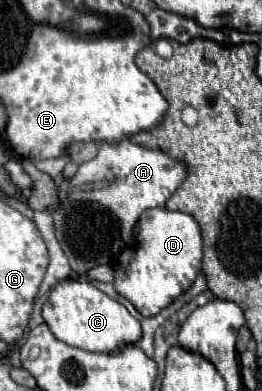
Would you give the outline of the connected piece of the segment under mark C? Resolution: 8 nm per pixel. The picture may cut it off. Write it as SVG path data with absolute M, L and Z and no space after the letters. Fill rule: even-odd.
M73 277L59 281L49 291L49 297L41 309L41 315L47 327L51 329L51 333L59 341L85 351L115 353L121 345L135 343L141 337L139 321L131 317L131 313L121 303L117 303L115 299L99 291L93 283L73 279Z

